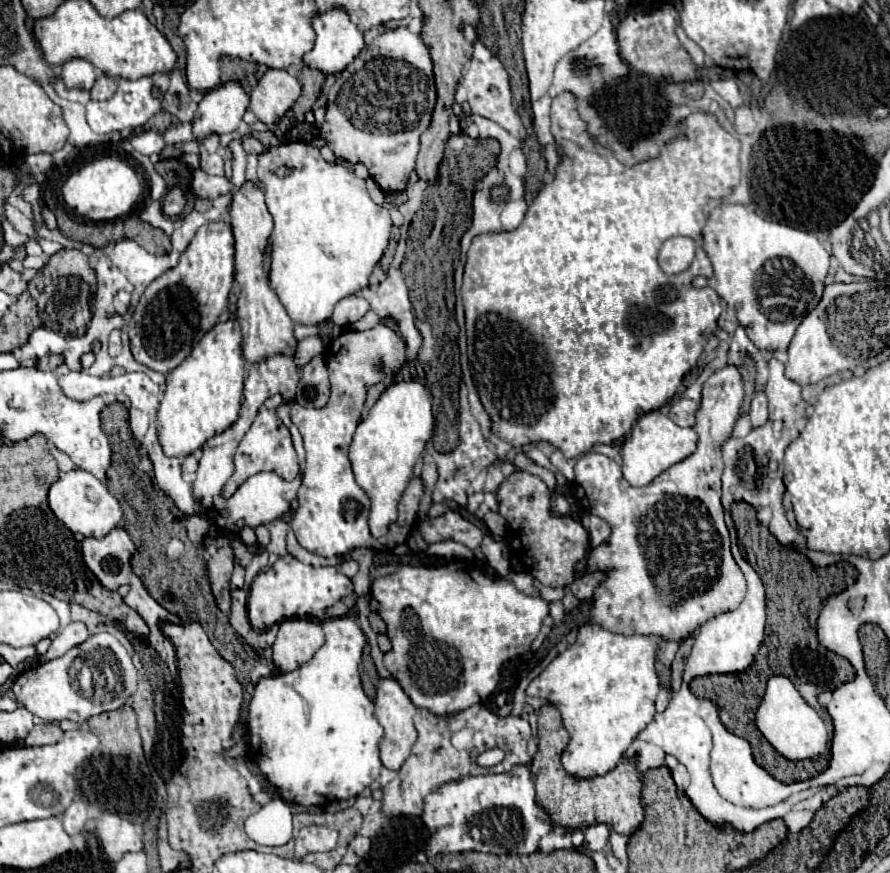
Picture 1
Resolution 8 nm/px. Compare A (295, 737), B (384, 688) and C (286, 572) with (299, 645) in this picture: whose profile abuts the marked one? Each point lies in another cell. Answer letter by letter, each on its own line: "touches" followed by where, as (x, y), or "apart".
A: touches (312, 655)
B: apart
C: touches (300, 618)

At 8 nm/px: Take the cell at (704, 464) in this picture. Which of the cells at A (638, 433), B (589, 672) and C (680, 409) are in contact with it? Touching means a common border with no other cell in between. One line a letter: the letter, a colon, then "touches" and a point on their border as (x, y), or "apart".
A: touches (667, 468)
B: touches (623, 634)
C: touches (695, 415)

